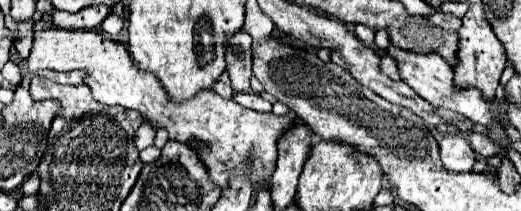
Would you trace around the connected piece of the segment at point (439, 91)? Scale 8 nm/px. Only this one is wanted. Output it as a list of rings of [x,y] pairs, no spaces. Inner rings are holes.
[[[390,46],[386,52],[398,62],[400,78],[418,96],[422,96],[424,100],[428,100],[436,108],[448,108],[452,112],[458,112],[458,114],[466,116],[470,122],[474,122],[474,124],[482,124],[482,126],[502,124],[504,126],[504,120],[502,120],[502,114],[500,114],[500,108],[498,108],[498,100],[496,98],[494,100],[486,100],[478,88],[458,88],[454,84],[454,72],[452,72],[452,68],[440,56],[434,56],[434,54],[418,56],[418,54],[402,52],[400,48],[394,48],[394,46]]]

